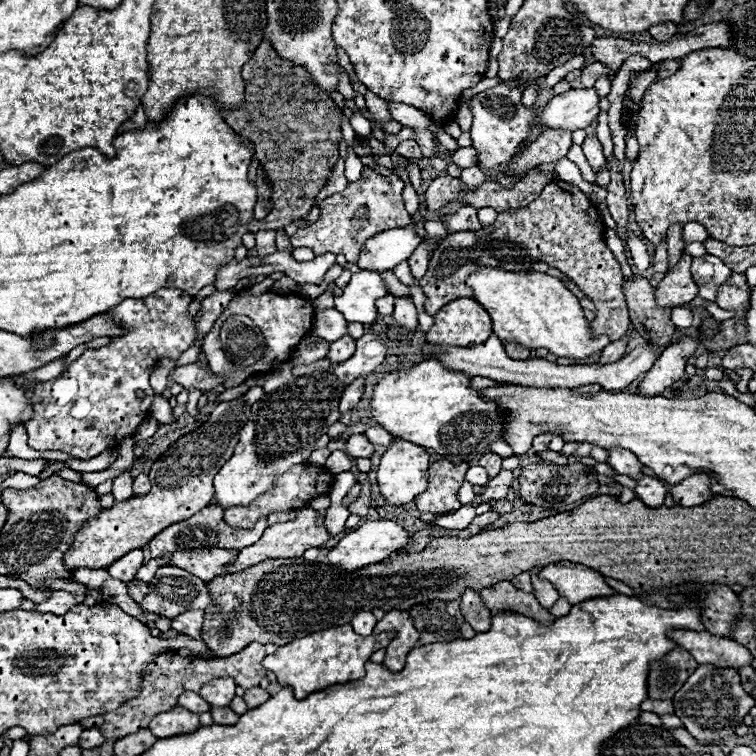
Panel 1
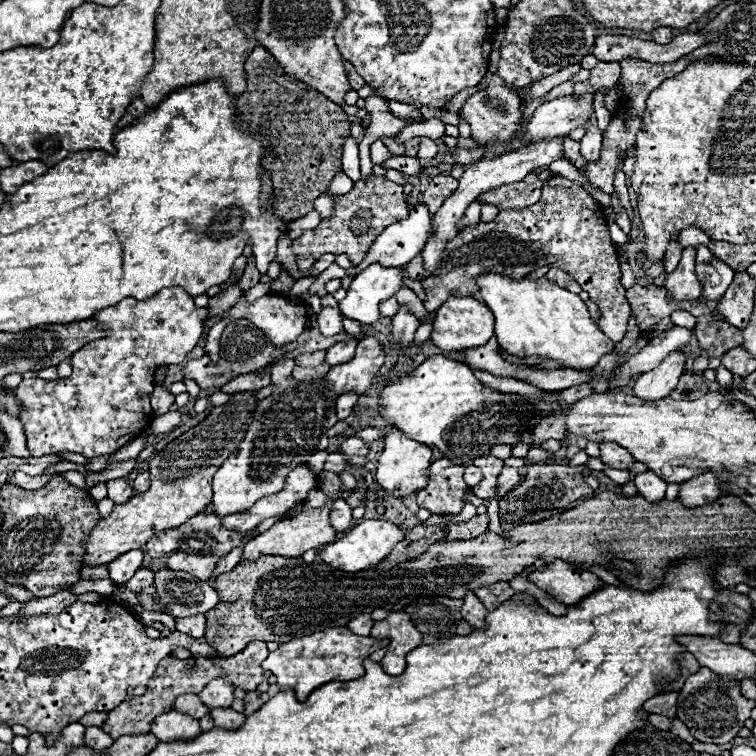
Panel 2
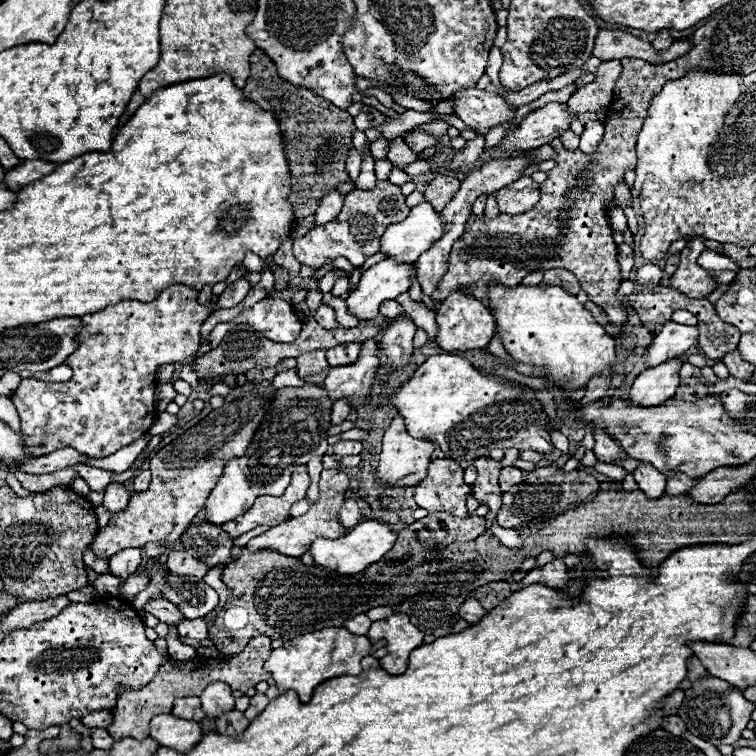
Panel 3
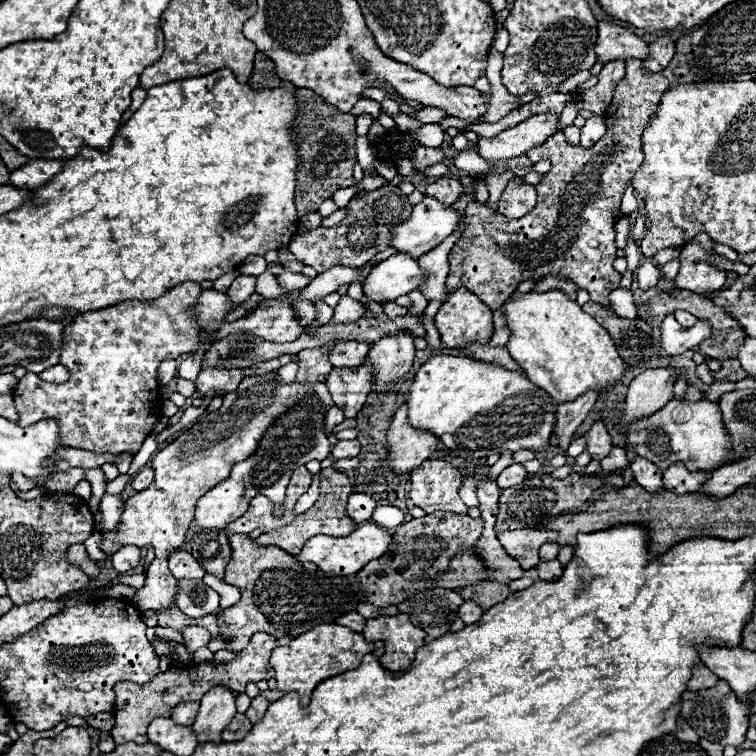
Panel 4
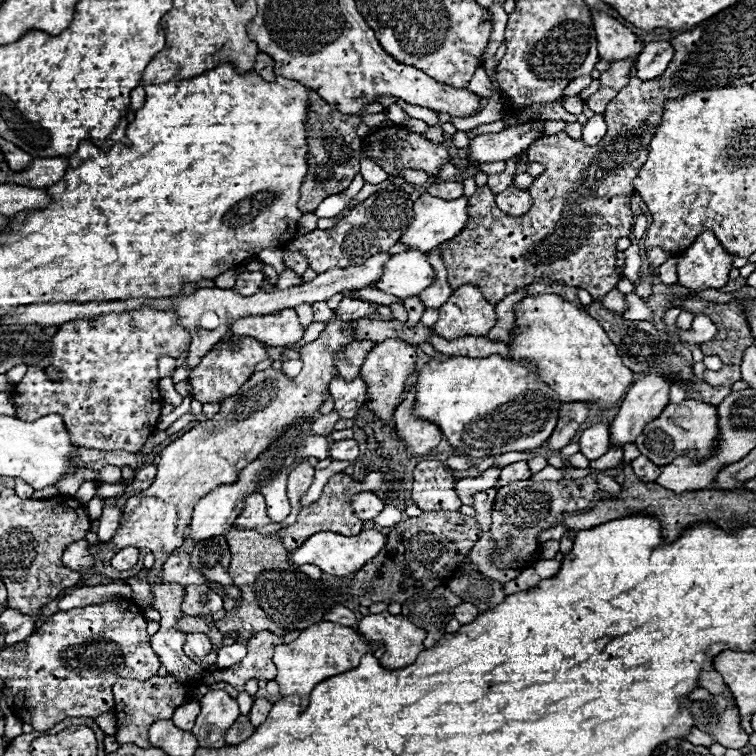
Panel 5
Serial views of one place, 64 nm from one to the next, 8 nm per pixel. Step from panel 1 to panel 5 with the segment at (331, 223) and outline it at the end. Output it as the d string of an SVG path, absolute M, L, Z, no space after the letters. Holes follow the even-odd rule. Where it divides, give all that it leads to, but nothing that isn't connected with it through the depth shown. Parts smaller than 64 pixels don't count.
M390 184L386 190L378 190L364 202L356 204L344 218L340 218L332 228L328 230L314 230L310 234L298 236L294 242L288 244L288 250L298 250L308 256L308 264L314 272L322 274L330 268L346 268L356 266L368 260L370 256L378 252L388 252L398 238L408 228L408 222L414 218L412 210L414 202L410 200L410 194L406 194L400 186Z

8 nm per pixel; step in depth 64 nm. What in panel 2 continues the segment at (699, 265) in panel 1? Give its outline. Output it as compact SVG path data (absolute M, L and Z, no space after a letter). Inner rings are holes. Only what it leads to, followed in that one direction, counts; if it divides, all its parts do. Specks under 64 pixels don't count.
M714 260L710 264L696 264L696 272L700 274L700 282L704 286L702 296L706 300L718 300L734 278L734 270L722 260Z

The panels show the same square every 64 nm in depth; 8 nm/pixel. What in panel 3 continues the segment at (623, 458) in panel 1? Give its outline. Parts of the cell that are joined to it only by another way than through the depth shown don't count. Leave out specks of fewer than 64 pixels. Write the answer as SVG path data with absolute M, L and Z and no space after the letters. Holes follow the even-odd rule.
M600 428L594 430L594 450L592 452L600 462L614 462L620 456L626 456L624 450L616 446L616 442L608 434L604 434L604 430Z

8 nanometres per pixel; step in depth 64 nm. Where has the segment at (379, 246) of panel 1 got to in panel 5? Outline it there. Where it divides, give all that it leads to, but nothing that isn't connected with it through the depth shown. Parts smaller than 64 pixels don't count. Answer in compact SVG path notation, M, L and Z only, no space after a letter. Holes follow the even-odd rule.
M422 194L416 202L414 202L414 220L408 226L408 232L404 232L404 236L400 238L400 242L404 242L408 248L416 248L422 252L430 252L434 248L438 248L442 242L452 240L456 234L460 234L460 230L464 230L466 222L468 222L468 196L460 196L456 200L440 200L434 198L430 194Z

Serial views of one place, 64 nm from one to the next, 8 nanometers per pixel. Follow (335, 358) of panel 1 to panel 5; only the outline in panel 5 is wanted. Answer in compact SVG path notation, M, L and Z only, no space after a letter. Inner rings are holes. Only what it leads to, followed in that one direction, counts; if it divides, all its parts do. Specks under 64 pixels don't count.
M356 340L356 342L350 342L348 348L344 348L344 352L338 352L338 360L336 360L336 366L340 370L340 376L344 380L354 380L358 374L360 374L360 368L364 364L364 358L368 356L368 352L374 348L376 344L374 342L368 342L368 340Z

